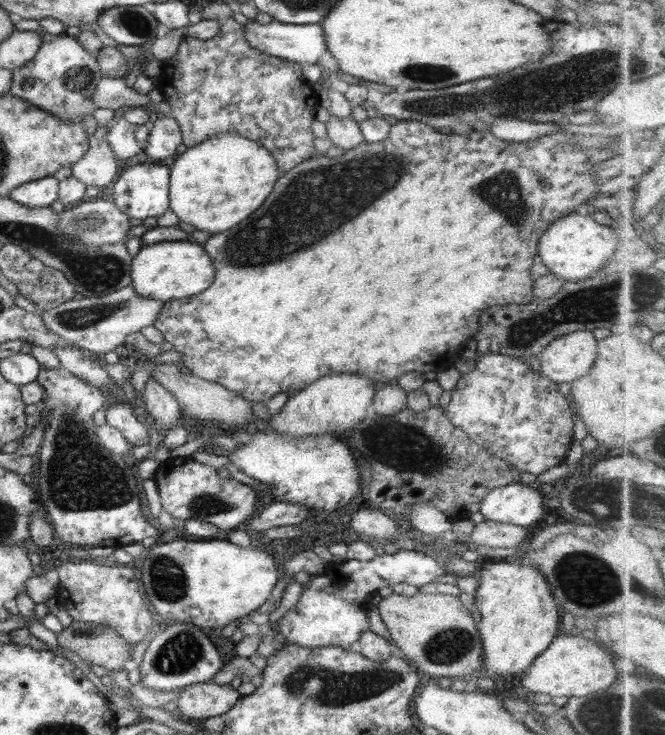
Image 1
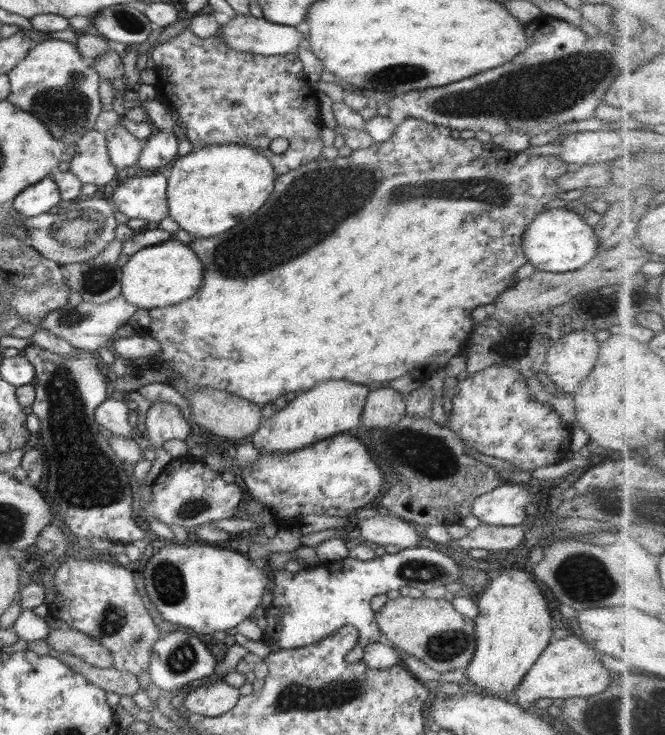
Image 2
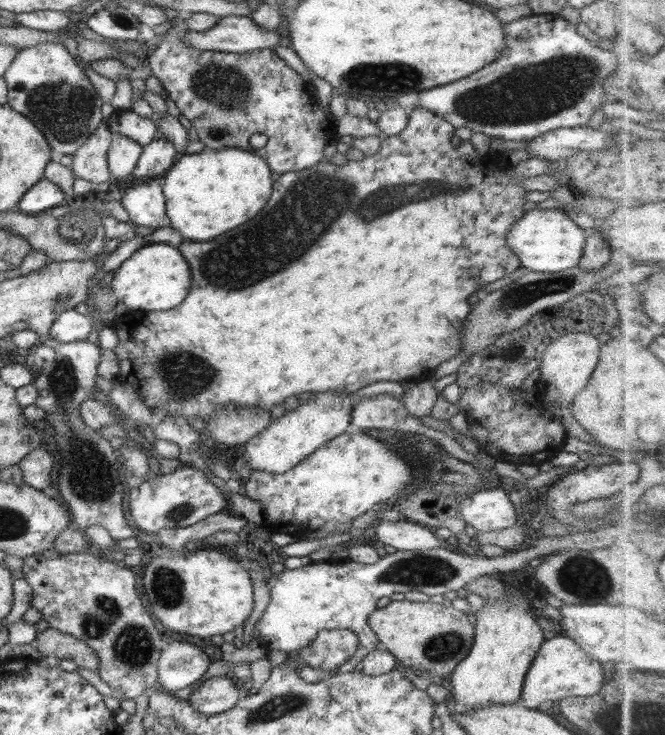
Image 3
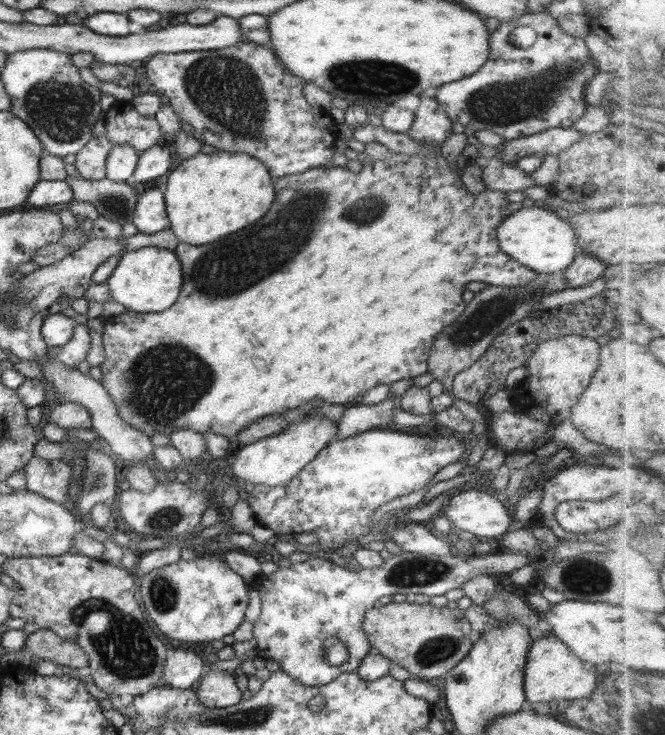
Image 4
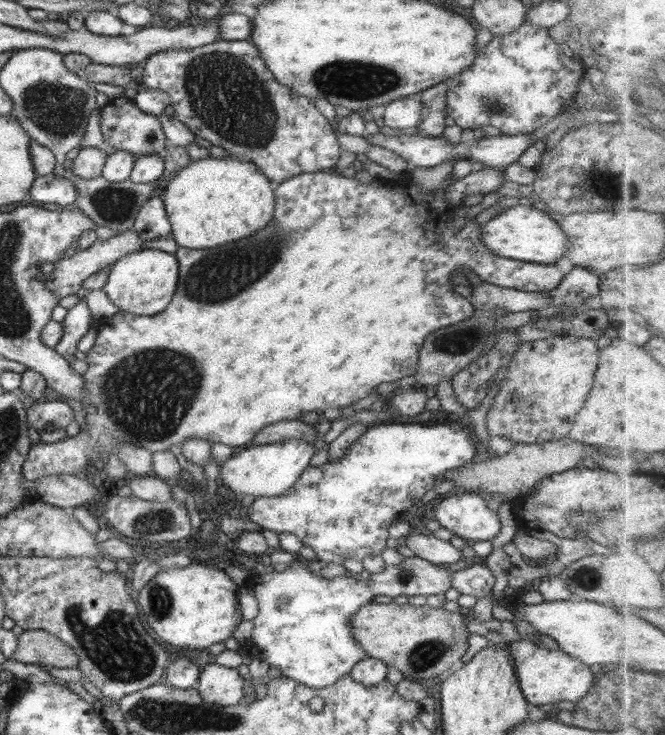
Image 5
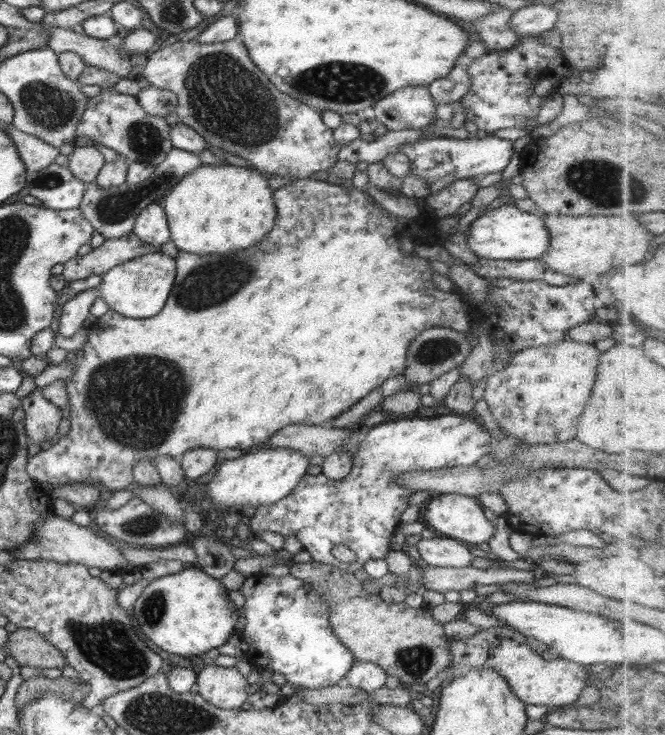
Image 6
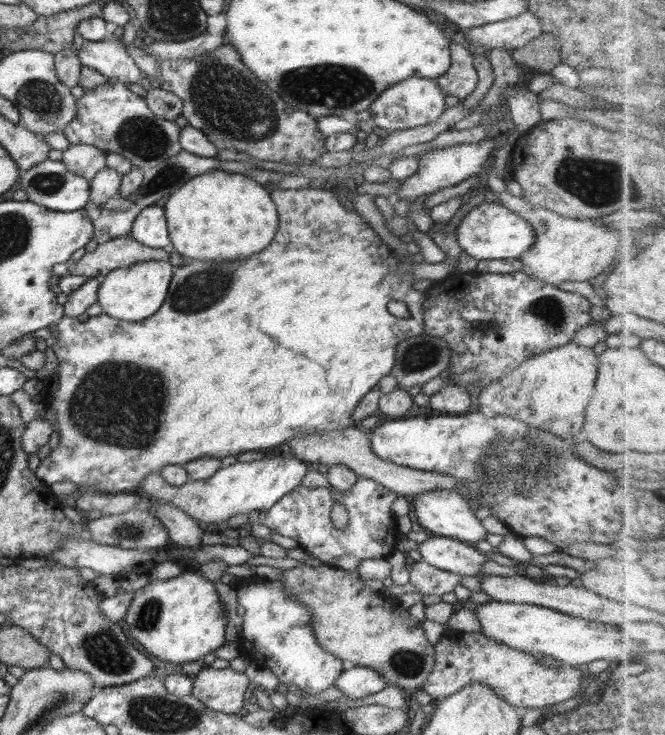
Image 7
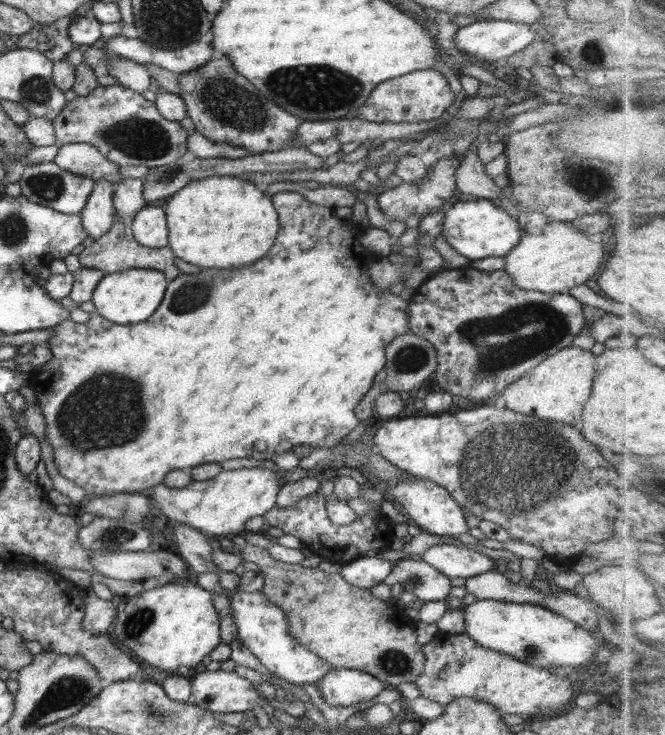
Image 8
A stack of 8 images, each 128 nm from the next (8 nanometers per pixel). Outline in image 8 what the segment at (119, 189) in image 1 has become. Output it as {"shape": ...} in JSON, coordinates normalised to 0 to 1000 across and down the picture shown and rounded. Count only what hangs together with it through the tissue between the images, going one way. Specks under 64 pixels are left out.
{"shape":[[[221,278],[192,306],[211,333],[238,339],[253,336],[254,313],[248,286],[244,283]]]}

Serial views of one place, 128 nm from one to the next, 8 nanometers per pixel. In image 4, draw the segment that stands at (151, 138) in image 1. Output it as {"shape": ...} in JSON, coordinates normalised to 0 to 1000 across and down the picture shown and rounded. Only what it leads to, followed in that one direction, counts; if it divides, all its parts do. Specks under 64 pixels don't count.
{"shape":[[[251,192],[223,204],[212,205],[198,245],[202,248],[232,248],[238,239],[247,239],[259,226],[259,210]]]}

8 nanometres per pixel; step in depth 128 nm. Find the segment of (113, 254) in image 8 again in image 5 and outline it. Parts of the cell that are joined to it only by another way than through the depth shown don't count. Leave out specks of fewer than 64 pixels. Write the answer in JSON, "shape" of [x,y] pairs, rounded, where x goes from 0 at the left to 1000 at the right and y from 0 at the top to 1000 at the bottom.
{"shape":[[[198,310],[188,314],[179,316],[176,320],[162,324],[162,327],[144,327],[141,332],[129,337],[129,340],[116,339],[111,343],[111,348],[107,351],[93,351],[83,358],[83,365],[78,371],[69,374],[66,381],[66,392],[72,392],[75,397],[92,408],[102,400],[113,400],[120,395],[125,382],[129,378],[135,378],[141,373],[164,365],[165,359],[174,358],[186,348],[195,347],[202,343],[209,343],[217,339],[217,327],[211,324],[211,320]]]}

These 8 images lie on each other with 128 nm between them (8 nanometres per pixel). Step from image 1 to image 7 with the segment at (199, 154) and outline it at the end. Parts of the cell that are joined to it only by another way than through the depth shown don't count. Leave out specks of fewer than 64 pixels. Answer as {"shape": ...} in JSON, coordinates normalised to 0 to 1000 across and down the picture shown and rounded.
{"shape":[[[331,230],[281,245],[274,256],[254,267],[245,284],[259,333],[257,340],[292,354],[340,355],[370,351],[376,346],[403,337],[403,332],[409,329],[418,313],[417,280],[408,271],[405,260],[400,261],[395,253],[374,239]]]}

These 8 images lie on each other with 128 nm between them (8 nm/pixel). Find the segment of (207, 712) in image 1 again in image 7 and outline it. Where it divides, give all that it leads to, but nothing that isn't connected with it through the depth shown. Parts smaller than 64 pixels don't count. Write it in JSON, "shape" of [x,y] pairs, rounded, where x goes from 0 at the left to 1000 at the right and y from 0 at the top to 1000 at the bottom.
{"shape":[[[310,906],[301,917],[290,921],[287,946],[322,969],[353,971],[376,951],[377,937],[374,922],[365,914],[346,907],[320,910]]]}

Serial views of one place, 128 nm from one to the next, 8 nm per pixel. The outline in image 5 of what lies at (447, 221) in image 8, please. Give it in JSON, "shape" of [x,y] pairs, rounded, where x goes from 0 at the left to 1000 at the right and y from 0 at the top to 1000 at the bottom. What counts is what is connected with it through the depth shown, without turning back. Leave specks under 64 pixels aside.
{"shape":[[[791,279],[764,282],[750,293],[728,303],[723,307],[723,324],[725,332],[731,333],[743,347],[770,354],[785,354],[785,356],[821,359],[821,362],[836,361],[854,340],[854,324],[845,309],[838,303],[838,295]]]}

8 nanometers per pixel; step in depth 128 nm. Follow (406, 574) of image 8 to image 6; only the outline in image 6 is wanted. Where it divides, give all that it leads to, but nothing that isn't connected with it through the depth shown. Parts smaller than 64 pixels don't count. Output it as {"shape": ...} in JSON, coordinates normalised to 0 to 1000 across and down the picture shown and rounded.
{"shape":[[[632,766],[636,771],[635,792],[639,801],[669,807],[674,803],[713,801],[723,795],[761,795],[762,792],[800,793],[802,777],[786,777],[771,770],[744,769],[720,774],[710,769],[698,773],[654,771]]]}

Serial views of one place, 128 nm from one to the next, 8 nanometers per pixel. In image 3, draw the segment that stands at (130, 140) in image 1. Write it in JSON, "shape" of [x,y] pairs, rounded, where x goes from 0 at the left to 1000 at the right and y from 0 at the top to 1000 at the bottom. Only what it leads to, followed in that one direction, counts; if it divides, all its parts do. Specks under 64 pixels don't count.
{"shape":[[[167,181],[167,197],[161,207],[161,224],[167,242],[183,244],[200,237],[215,199],[191,185]]]}

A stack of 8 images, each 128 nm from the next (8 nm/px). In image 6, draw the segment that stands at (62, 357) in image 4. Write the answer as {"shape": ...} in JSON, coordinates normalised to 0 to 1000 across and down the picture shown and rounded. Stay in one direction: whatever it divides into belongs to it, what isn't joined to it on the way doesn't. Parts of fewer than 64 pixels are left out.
{"shape":[[[147,393],[111,400],[92,418],[87,442],[93,457],[111,457],[123,446],[147,401]]]}

